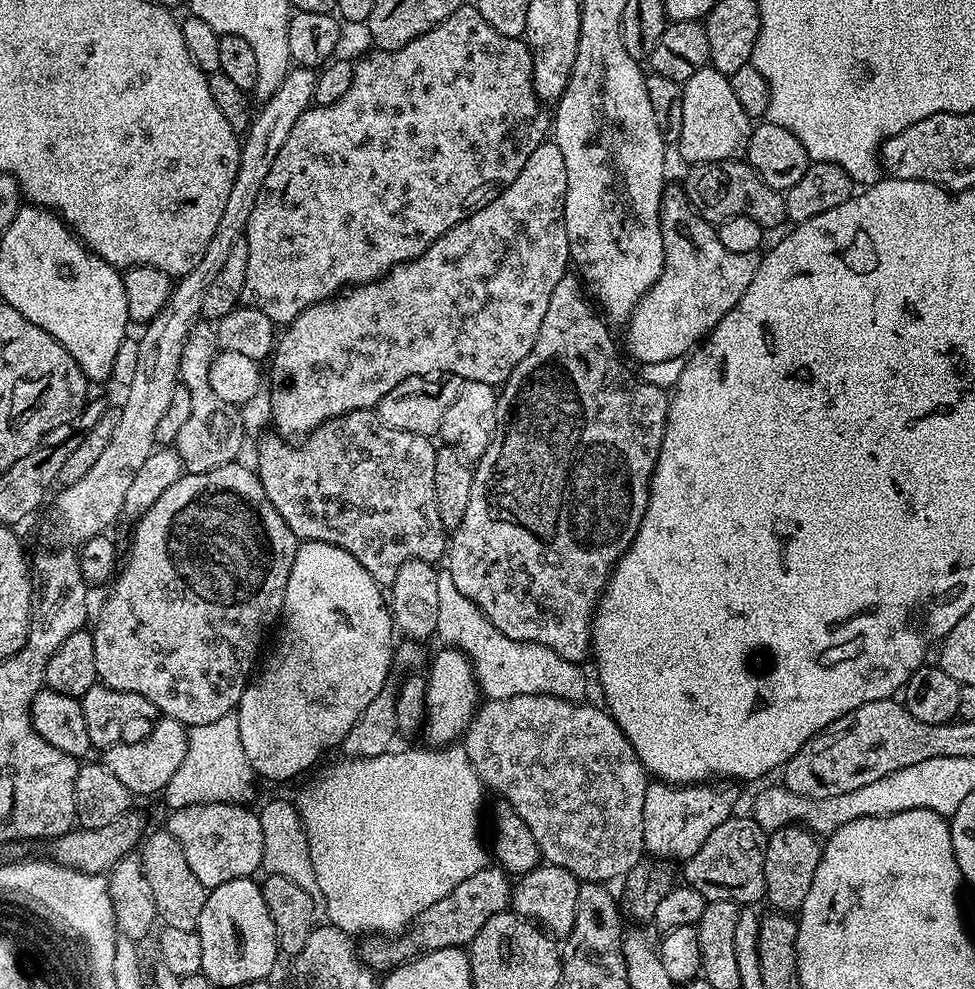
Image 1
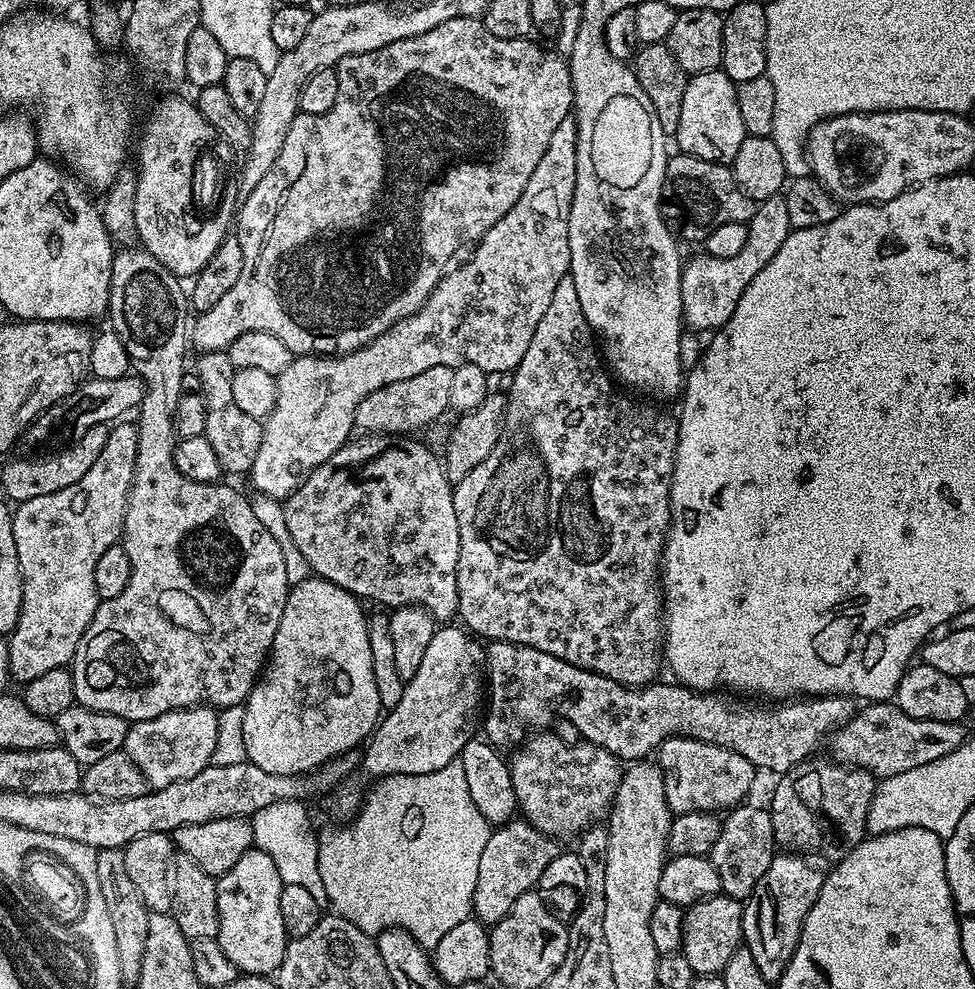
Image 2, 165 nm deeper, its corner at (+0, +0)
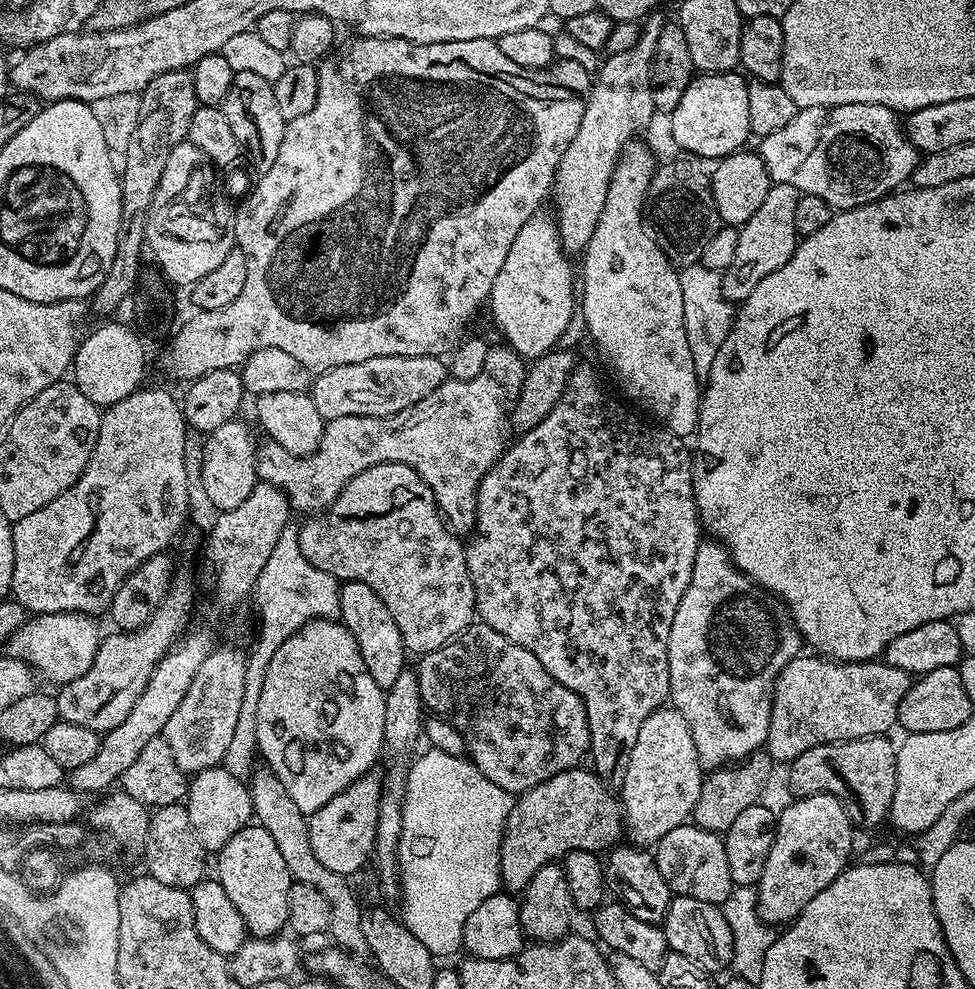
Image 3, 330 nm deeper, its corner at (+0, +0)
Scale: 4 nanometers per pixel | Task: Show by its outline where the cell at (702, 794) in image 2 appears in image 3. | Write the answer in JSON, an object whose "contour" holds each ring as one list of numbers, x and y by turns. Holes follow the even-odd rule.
{"contour":[[701,542,694,558,694,570,690,574,690,582,686,586,686,594,682,594,682,602,678,602,678,610,674,614,674,626,670,626,670,642,668,643,668,661,670,662,670,686,668,695,671,707,686,718,690,726,690,738,694,738,694,750,700,755,700,767,704,770,723,768,735,761,744,759,752,752,761,751,767,745,770,730,770,710,772,709,772,687,776,684,778,674,795,656,801,655,802,641,796,624,792,621,792,614,784,606,779,596,755,584,742,569,737,568,727,548,719,542]]}

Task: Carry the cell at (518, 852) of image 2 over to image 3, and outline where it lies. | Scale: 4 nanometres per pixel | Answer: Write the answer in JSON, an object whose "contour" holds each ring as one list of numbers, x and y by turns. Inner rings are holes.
{"contour":[[577,766,562,774,554,774,554,778,534,786,528,792,519,793,515,797,504,827,504,837,500,847,501,885,509,893,523,893,530,878,534,878,534,874,538,874,542,866,563,861,564,857,569,856,574,850,603,853,619,841,616,839,622,836,623,828,624,817,621,801,614,795,613,789,605,784,595,772,587,767]]}

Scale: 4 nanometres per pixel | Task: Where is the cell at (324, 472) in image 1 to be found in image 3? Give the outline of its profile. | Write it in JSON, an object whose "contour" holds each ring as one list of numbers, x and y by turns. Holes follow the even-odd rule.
{"contour":[[390,462,362,470,329,508,305,520,308,521,298,528,304,557,338,581,366,582,366,586,386,602,386,610,390,610,394,622,398,622,402,642,409,653,438,650,477,619,465,545,456,541,459,540,457,533,448,527,432,488,426,486,424,479,410,466]]}

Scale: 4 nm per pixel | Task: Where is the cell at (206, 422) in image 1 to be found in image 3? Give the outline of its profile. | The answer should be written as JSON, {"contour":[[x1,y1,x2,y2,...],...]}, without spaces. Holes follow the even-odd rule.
{"contour":[[493,343,486,354,486,366,482,366,482,371,478,373,478,378,470,378,469,380,445,379,444,383,438,386,438,390,434,390,434,394,426,394,426,398,422,398,422,402,414,402,414,406,410,406,406,410,402,410,393,416,339,416,333,420,327,421,324,426,324,436,320,439,320,445,313,450,308,456,295,456,290,454,290,450,282,450,282,446,278,446,278,442,268,440,261,443,256,450,256,474,257,477,265,484,273,484,275,488,280,488,286,494,289,505,293,509,296,508,303,514,315,514,323,512,325,508,329,508,338,498,338,494,342,494,342,490,355,476,362,474,362,470,366,470,370,466,378,466,379,464,389,464,390,462,398,462,410,466,416,473,420,475,426,482,426,486,432,488,432,493,436,499,436,505,440,507,441,513,453,532,457,534,471,533,476,527,476,492,480,489,482,478,488,470,496,464,497,460,504,455,508,440,508,428,510,429,510,409,513,407,514,401,520,394,520,389,524,387,524,374,526,371,526,360,507,343]]}

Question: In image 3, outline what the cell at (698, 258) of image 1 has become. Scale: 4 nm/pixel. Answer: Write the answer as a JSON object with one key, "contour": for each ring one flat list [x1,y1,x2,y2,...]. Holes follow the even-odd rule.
{"contour":[[773,184,766,194,766,202,754,210,754,218,739,229,738,254,734,262,724,269,720,281,722,294,733,302,742,302,754,294,754,286,766,278,766,274,774,274,794,254,798,243,798,233,794,226,794,209,798,207,798,198,802,193,789,184]]}

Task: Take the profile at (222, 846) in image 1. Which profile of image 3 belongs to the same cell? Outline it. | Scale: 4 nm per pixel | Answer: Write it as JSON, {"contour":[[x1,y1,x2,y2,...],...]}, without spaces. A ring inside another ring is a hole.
{"contour":[[223,766,207,768,195,773,188,785,186,807,190,814,190,826,194,826,194,834,198,834,198,842,202,842,205,853,216,854,238,830,253,823,252,799,247,783,241,777,230,774]]}

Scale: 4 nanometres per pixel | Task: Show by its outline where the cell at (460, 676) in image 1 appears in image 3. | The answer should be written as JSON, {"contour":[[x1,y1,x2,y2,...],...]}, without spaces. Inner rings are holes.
{"contour":[[371,770,309,815,311,848,318,860,333,872,352,876,367,860,369,863,375,851,382,788,383,777,377,771]]}

